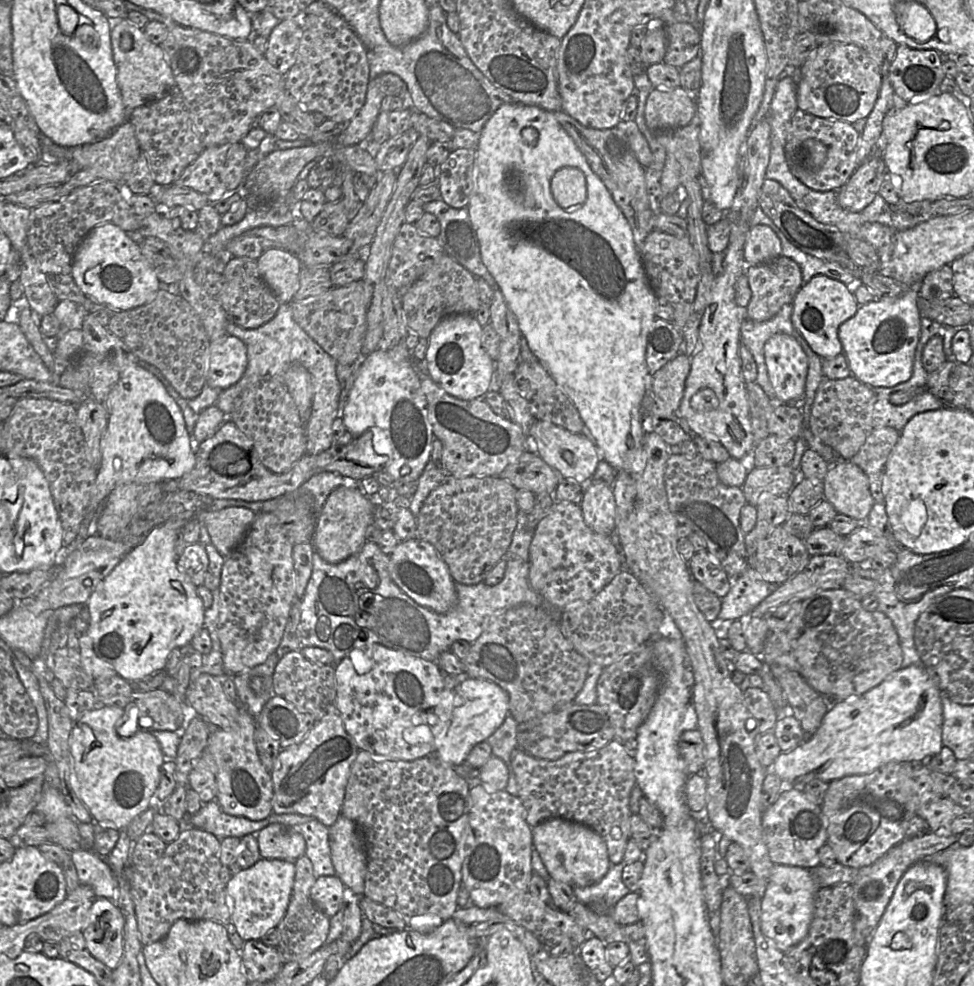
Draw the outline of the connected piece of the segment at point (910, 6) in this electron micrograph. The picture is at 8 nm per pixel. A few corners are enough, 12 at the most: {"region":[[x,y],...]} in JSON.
{"region":[[919,2],[894,6],[906,35],[927,41],[936,33],[930,12]]}

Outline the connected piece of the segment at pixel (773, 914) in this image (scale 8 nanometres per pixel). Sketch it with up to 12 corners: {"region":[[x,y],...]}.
{"region":[[774,864],[760,929],[786,953],[808,934],[820,888],[806,868]]}

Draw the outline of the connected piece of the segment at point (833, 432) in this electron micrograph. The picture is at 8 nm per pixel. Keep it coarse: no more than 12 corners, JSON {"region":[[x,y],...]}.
{"region":[[823,378],[808,429],[850,460],[873,429],[873,389]]}

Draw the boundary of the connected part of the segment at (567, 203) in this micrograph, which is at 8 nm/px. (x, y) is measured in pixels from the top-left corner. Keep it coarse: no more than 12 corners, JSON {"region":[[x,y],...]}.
{"region":[[562,167],[552,177],[556,203],[568,212],[587,198],[584,174]]}

